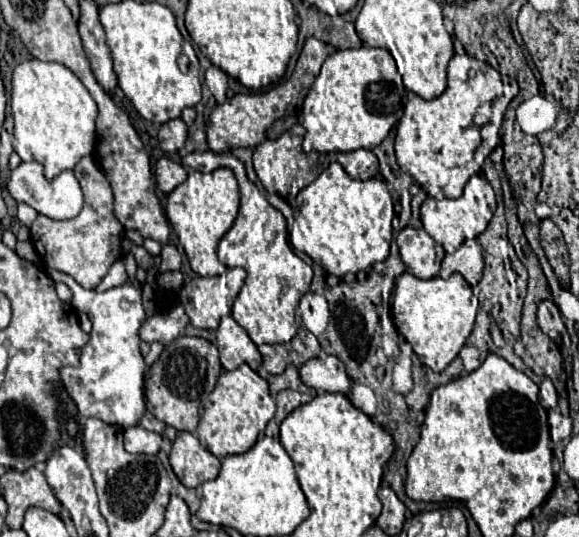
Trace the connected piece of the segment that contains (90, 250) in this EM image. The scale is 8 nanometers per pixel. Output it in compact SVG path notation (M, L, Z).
M91 156L81 158L77 166L73 168L77 180L81 182L85 204L79 216L69 220L53 220L47 216L37 216L37 220L31 224L31 242L45 262L47 268L55 268L59 272L65 272L73 276L75 282L79 282L83 288L95 288L101 278L107 274L111 264L121 258L121 240L123 240L123 224L113 214L113 194L111 186L101 174L101 168L97 162L93 162Z

